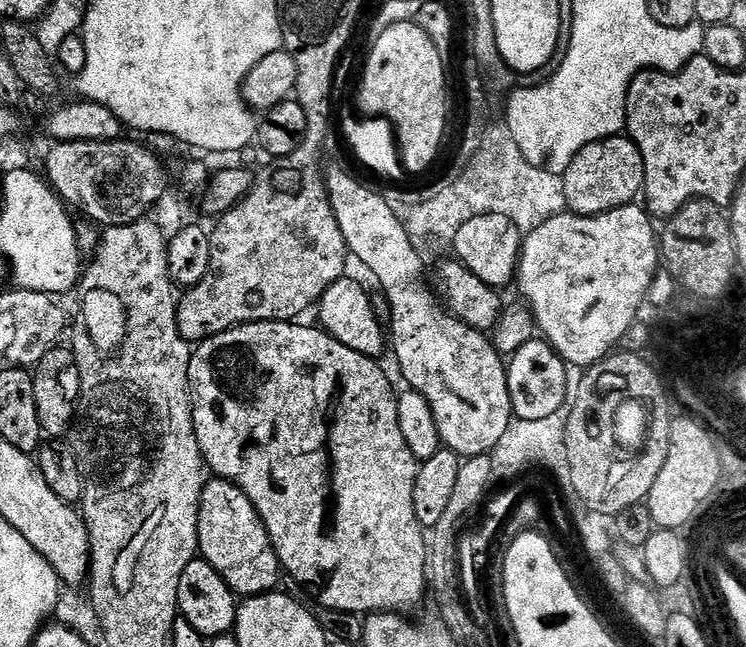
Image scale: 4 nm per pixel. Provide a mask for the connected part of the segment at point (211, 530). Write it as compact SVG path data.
M212 478L207 481L204 485L204 489L200 494L200 508L197 510L197 522L196 522L196 543L198 545L199 555L205 560L213 569L221 576L222 579L229 585L232 591L237 597L247 598L250 596L261 596L264 592L273 591L277 587L276 584L280 580L280 574L282 576L282 567L279 558L276 556L277 545L274 543L273 533L268 533L265 517L260 515L256 511L256 506L253 501L247 497L246 493L243 492L236 484L232 484L228 480Z

